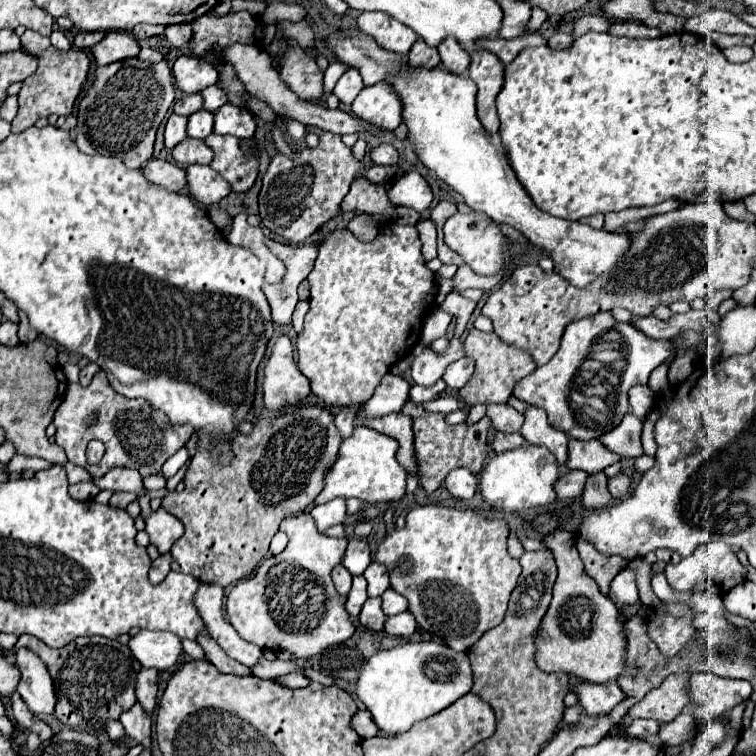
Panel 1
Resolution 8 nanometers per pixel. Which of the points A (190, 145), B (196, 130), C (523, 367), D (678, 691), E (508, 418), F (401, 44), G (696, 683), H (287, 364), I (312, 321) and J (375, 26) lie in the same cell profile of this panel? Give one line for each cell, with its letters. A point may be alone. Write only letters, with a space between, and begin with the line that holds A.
A
B
C
D
E
F J
G
H
I

